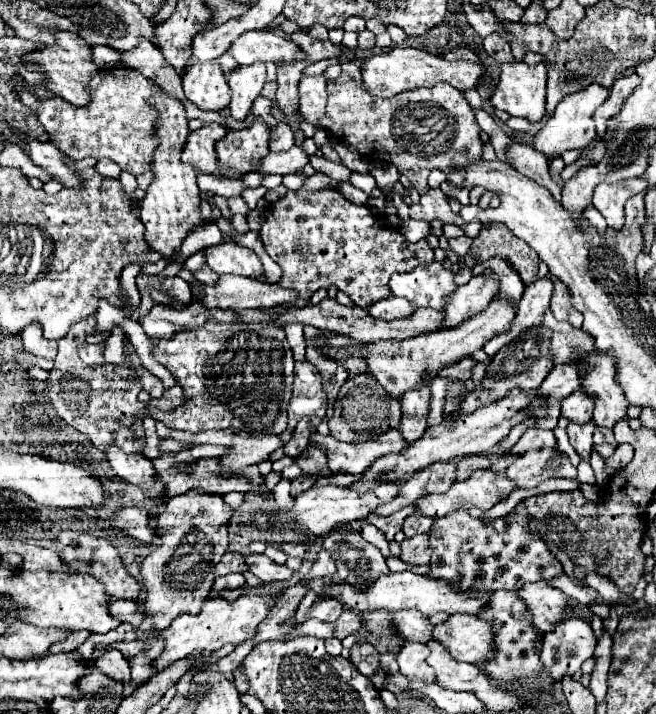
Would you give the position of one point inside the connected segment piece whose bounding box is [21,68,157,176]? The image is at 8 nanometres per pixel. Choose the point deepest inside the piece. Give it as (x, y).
(119, 123)

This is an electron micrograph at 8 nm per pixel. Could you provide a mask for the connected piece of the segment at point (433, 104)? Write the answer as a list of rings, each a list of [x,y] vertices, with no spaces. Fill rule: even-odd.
[[[343,62],[341,76],[327,84],[329,100],[327,100],[327,114],[321,122],[333,138],[343,140],[343,144],[353,146],[365,160],[381,160],[395,164],[403,174],[419,172],[419,170],[443,170],[447,174],[447,182],[455,188],[463,186],[463,170],[471,162],[481,160],[483,142],[479,138],[479,124],[475,120],[475,112],[471,110],[469,102],[465,100],[463,92],[455,90],[453,86],[439,84],[433,88],[419,88],[411,92],[397,94],[395,98],[375,98],[367,94],[363,88],[361,70],[353,62]]]

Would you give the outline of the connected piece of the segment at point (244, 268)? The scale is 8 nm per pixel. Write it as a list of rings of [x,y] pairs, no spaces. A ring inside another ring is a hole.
[[[235,242],[217,244],[205,250],[207,264],[217,274],[233,274],[233,276],[247,276],[259,280],[263,276],[261,260],[249,248],[243,248]]]

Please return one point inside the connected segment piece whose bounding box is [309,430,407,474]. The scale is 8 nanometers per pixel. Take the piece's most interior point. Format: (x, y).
(352, 458)

